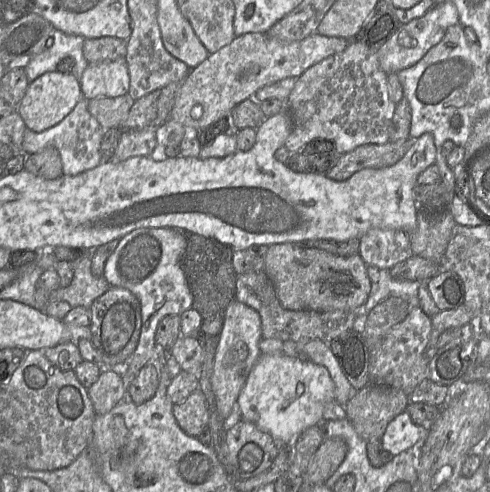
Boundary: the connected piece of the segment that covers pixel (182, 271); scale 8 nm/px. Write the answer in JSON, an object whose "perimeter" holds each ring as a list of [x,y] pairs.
{"perimeter":[[[139,228],[119,238],[118,245],[107,258],[104,278],[111,287],[132,292],[140,301],[142,325],[138,346],[119,367],[123,384],[128,389],[139,370],[157,353],[155,334],[159,322],[169,315],[180,315],[192,309],[192,294],[188,284],[187,262],[181,260],[186,248],[184,233],[171,228]]]}

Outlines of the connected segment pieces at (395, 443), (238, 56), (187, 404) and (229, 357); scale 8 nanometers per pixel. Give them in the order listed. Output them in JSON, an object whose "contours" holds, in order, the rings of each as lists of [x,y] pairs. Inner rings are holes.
{"contours":[[[[404,411],[387,425],[379,441],[384,450],[396,456],[409,450],[420,437],[425,438],[427,430],[416,425],[408,412]]],[[[246,33],[217,52],[210,54],[202,63],[191,68],[182,81],[168,119],[185,128],[202,130],[231,111],[260,88],[276,81],[299,77],[311,66],[346,49],[350,40],[313,33],[298,41],[281,41],[267,33]]],[[[200,389],[182,403],[173,405],[173,415],[180,428],[189,436],[198,437],[208,426],[209,410]]],[[[233,299],[224,315],[211,375],[216,409],[226,427],[244,420],[238,414],[237,400],[251,369],[262,354],[259,347],[262,338],[259,313],[253,308]]]]}

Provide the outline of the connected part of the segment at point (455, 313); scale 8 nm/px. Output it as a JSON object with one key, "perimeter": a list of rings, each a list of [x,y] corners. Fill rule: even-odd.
{"perimeter":[[[465,304],[454,309],[438,311],[432,317],[432,331],[426,348],[428,362],[436,350],[436,343],[439,336],[445,330],[460,328],[470,323],[472,319],[474,319],[474,315]]]}

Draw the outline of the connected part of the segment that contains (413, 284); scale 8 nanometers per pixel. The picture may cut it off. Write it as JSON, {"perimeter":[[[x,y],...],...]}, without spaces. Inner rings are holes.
{"perimeter":[[[367,266],[371,289],[366,302],[356,314],[368,314],[372,308],[388,297],[408,296],[418,298],[420,281],[395,279],[390,275],[389,269]]]}

